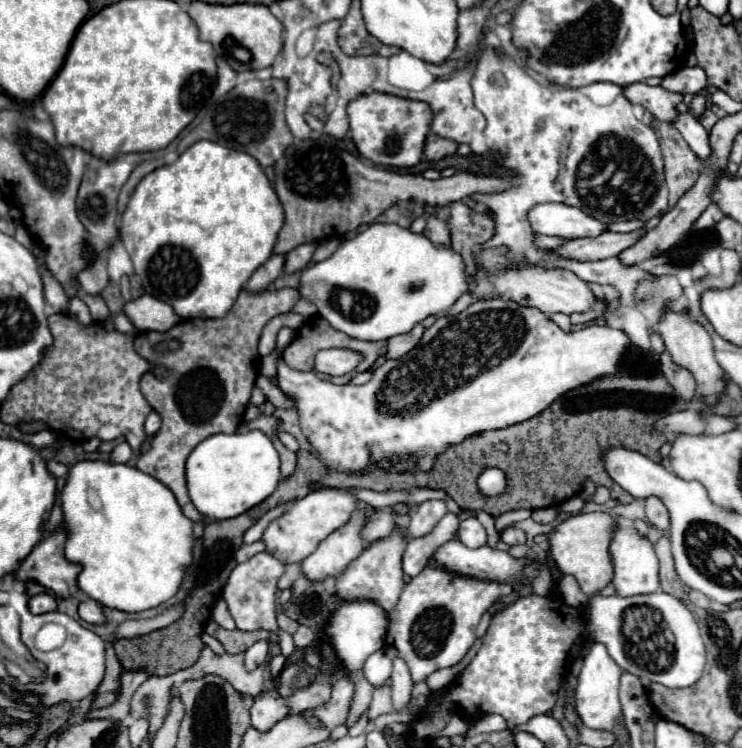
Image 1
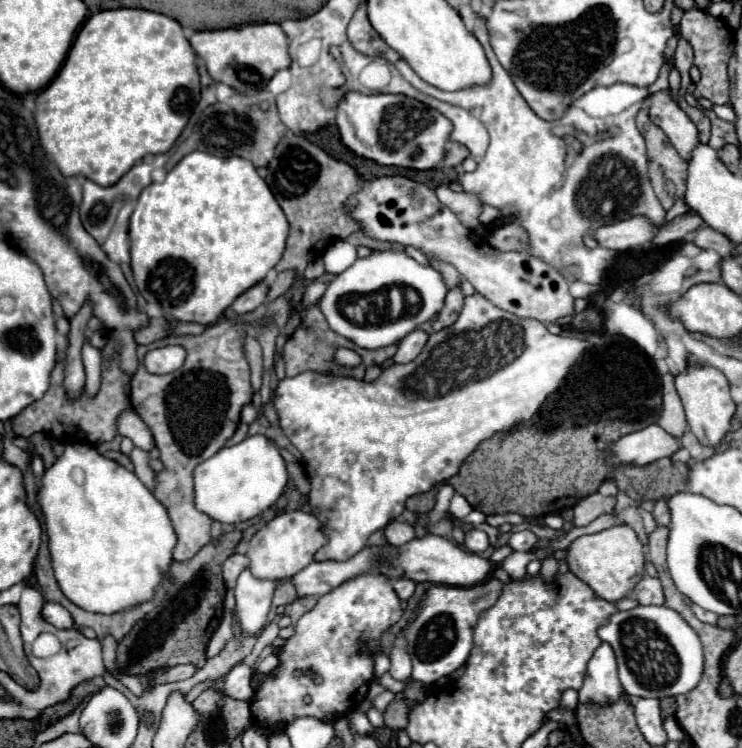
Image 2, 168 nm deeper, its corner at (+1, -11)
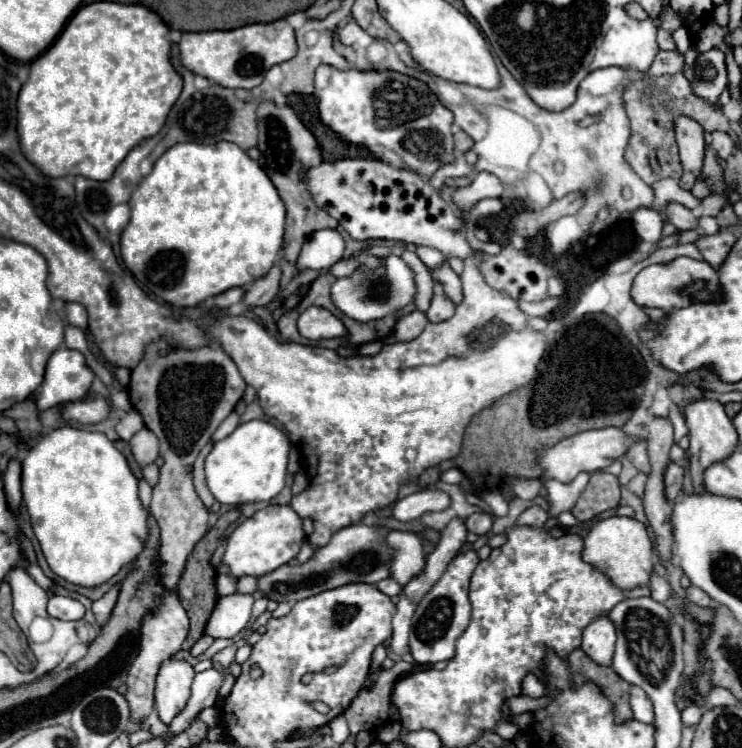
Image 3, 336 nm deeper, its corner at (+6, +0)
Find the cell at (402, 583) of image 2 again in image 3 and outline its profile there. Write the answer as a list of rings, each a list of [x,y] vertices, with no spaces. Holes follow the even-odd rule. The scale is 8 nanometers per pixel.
[[[389,577],[389,579],[385,579],[385,581],[379,581],[377,585],[375,585],[381,593],[385,593],[385,595],[389,595],[389,597],[393,597],[393,595],[399,595],[401,593],[401,587]]]

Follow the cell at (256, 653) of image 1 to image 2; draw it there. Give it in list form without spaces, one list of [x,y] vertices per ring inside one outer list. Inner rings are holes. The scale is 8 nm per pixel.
[[[238,664],[230,670],[230,674],[226,676],[220,692],[222,694],[228,694],[236,700],[246,700],[250,702],[254,698],[254,690],[252,690],[252,676],[254,676],[254,670],[246,664]]]

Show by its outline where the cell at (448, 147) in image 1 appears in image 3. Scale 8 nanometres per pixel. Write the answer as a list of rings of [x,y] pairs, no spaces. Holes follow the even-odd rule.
[[[455,131],[455,153],[457,155],[463,155],[463,153],[467,153],[469,149],[473,147],[473,139],[465,133],[465,131]]]

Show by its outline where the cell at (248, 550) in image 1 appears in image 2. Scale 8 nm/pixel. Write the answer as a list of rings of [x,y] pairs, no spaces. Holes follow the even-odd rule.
[[[232,554],[232,556],[224,562],[224,566],[222,566],[222,576],[224,576],[224,582],[226,582],[228,588],[234,586],[238,574],[248,566],[248,562],[250,562],[250,560],[248,560],[248,556],[244,556],[244,554]]]

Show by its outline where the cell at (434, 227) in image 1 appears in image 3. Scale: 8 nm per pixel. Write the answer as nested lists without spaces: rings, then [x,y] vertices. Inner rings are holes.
[[[445,263],[439,269],[433,269],[433,279],[443,283],[443,293],[455,303],[459,305],[463,301],[463,289],[461,289],[461,279],[459,275]]]

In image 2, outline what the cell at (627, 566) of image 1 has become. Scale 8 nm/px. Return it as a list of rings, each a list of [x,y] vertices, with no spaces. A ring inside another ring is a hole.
[[[644,576],[632,590],[632,596],[638,600],[638,604],[664,604],[662,584],[658,578]]]

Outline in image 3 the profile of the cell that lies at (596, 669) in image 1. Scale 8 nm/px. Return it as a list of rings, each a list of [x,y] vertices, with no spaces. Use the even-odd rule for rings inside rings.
[[[601,615],[585,627],[581,649],[599,665],[611,665],[615,649],[615,625],[609,615]]]

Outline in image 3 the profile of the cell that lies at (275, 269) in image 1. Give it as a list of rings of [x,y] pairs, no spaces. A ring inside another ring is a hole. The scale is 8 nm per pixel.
[[[235,287],[235,289],[227,289],[227,291],[219,293],[217,297],[213,297],[213,301],[215,301],[215,307],[217,309],[227,309],[227,307],[239,303],[241,297],[243,297],[243,289]]]

